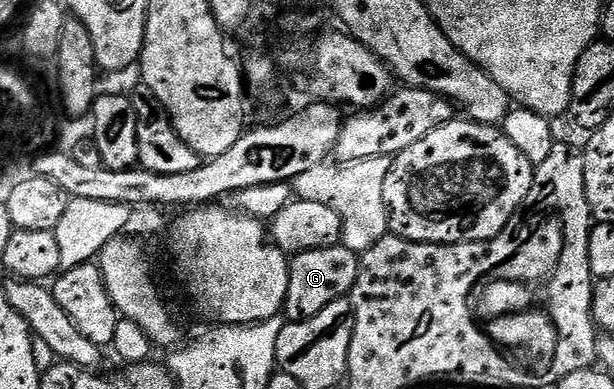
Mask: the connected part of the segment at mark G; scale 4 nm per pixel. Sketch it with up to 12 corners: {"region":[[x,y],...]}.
{"region":[[339,243],[293,254],[287,322],[349,298],[359,254]]}

